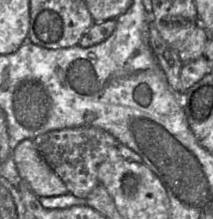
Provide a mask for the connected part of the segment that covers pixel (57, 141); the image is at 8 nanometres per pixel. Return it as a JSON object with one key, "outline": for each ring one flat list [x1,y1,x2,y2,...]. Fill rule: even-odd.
{"outline":[[93,126,65,128,46,132,31,139,40,155,66,185,68,193,86,199,99,184,98,169,108,161,127,160,143,163,142,158,109,132]]}

